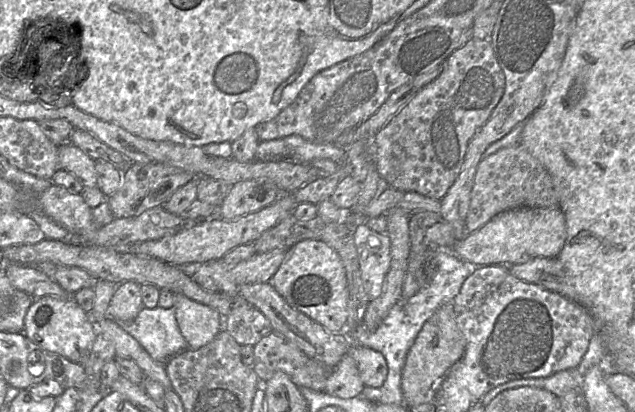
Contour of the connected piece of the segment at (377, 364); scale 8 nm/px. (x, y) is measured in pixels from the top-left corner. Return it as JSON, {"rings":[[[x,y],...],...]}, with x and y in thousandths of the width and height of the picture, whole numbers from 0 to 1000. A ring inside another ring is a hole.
{"rings":[[[553,835],[548,859],[559,874],[575,939],[600,939],[611,915],[611,883],[605,862],[581,842]]]}

